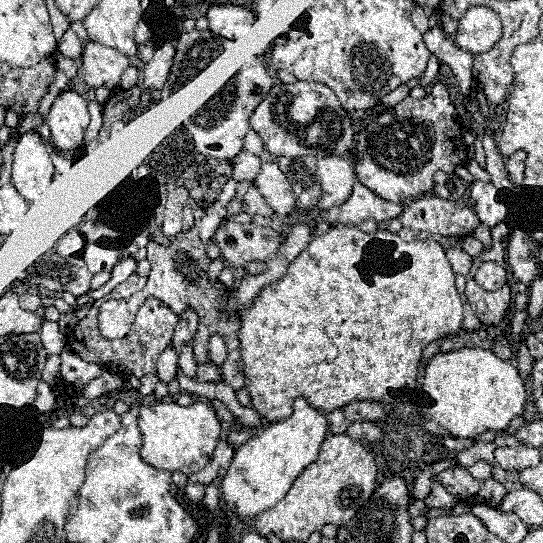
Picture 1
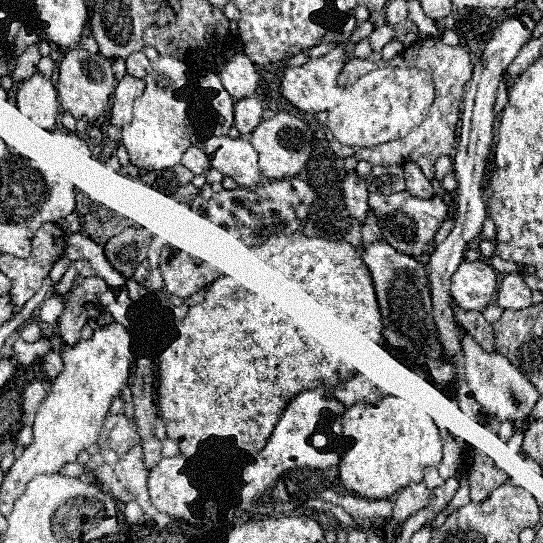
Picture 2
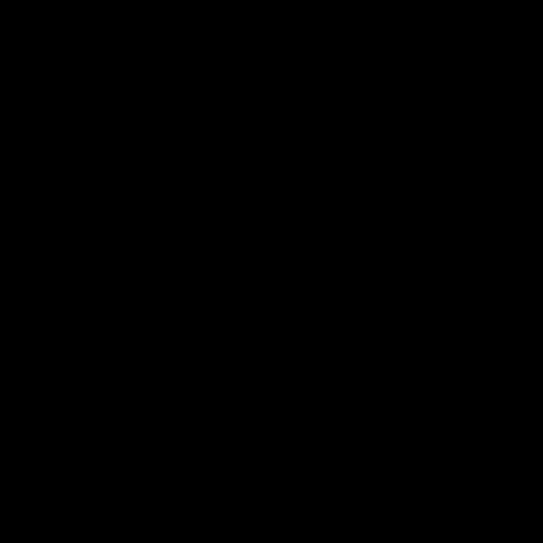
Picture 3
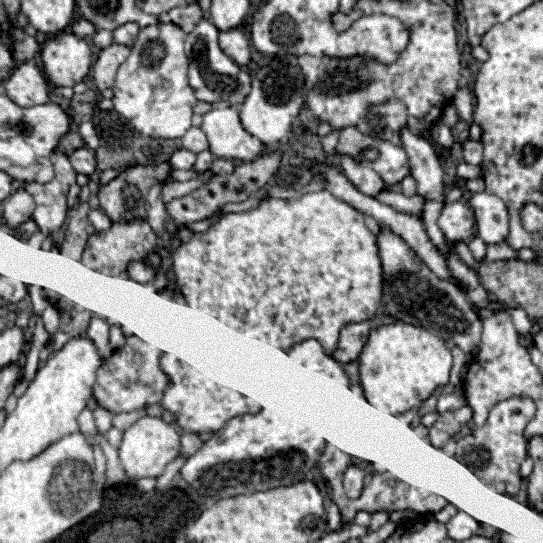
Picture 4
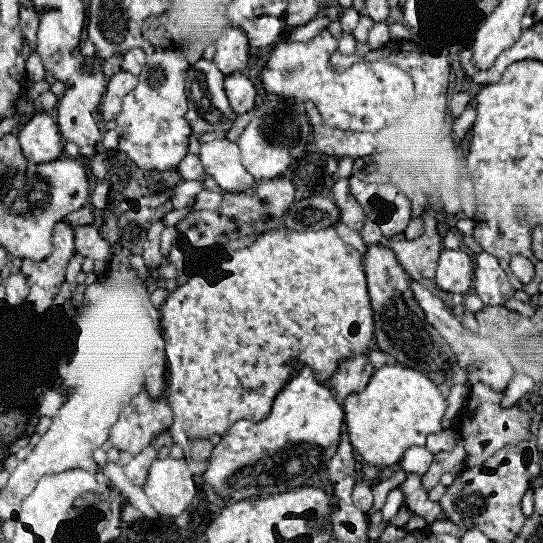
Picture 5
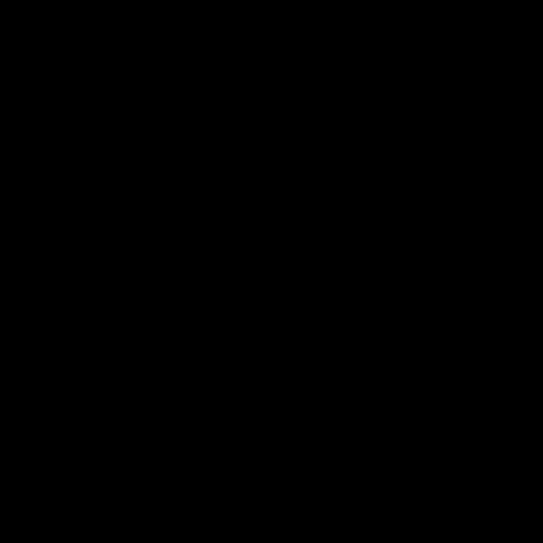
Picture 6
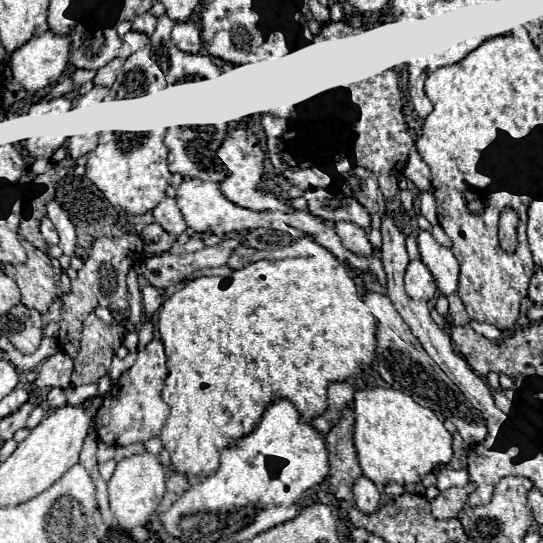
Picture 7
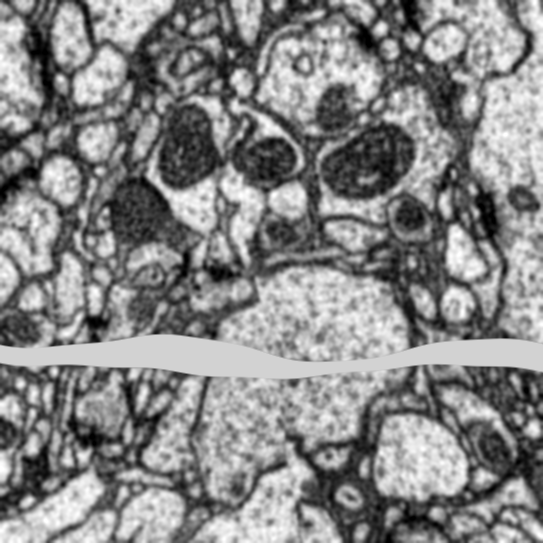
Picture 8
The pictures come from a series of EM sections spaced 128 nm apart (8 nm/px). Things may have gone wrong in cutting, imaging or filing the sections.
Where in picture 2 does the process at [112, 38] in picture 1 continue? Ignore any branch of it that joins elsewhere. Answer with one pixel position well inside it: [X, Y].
[63, 11]

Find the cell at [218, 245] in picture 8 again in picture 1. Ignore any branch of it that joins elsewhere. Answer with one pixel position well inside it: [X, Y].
[254, 205]

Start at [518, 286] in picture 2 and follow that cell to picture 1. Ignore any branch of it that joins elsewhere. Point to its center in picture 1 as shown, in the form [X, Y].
[490, 208]

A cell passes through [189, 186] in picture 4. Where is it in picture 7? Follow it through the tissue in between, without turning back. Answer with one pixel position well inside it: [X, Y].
[195, 245]

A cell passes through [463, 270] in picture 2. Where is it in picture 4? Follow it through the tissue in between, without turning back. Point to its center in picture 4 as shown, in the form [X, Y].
[457, 221]

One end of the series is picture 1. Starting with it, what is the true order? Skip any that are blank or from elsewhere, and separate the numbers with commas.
1, 8, 7, 4, 5, 2

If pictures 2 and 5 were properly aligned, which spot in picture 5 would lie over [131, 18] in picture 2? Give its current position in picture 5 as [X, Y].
[125, 14]

